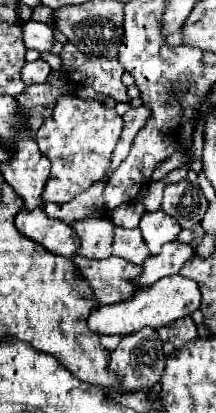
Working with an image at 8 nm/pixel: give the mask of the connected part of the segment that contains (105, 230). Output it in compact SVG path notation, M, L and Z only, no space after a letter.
M90 217L70 223L80 239L80 249L76 255L88 259L106 259L112 255L112 233L114 223L108 217Z

